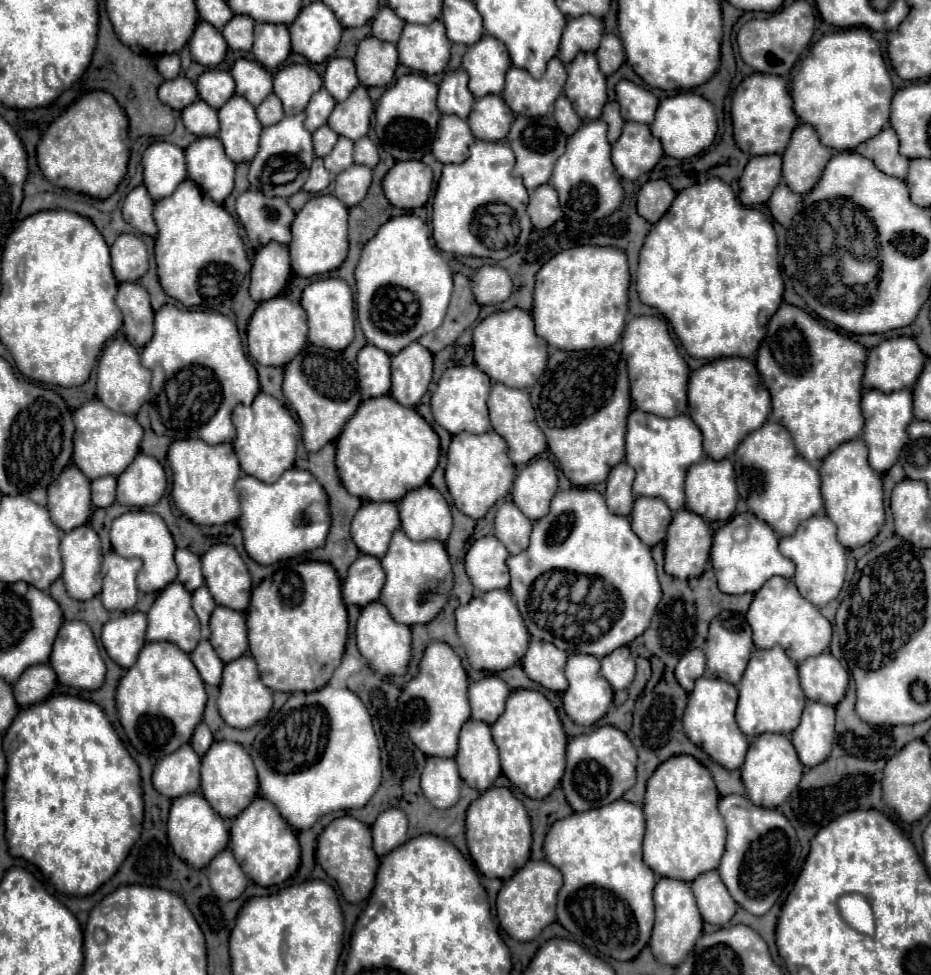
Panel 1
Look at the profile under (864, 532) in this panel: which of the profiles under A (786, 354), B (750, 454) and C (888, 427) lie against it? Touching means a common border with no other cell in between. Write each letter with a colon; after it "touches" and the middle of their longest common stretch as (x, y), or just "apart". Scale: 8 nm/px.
A: touches (837, 447)
B: touches (820, 488)
C: touches (867, 456)

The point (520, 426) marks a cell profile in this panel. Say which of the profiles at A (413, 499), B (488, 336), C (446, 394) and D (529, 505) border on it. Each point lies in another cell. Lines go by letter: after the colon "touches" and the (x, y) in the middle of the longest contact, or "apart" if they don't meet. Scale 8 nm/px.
A: apart
B: touches (509, 386)
C: touches (487, 407)
D: touches (526, 463)

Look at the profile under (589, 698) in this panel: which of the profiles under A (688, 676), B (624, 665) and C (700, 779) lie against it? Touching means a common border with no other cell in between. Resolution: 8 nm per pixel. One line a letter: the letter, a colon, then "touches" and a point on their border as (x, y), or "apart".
A: apart
B: touches (605, 678)
C: apart

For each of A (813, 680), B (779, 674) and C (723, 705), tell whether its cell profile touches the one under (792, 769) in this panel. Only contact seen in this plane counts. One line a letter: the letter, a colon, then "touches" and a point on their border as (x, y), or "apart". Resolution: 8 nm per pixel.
A: apart
B: touches (770, 732)
C: touches (746, 753)

